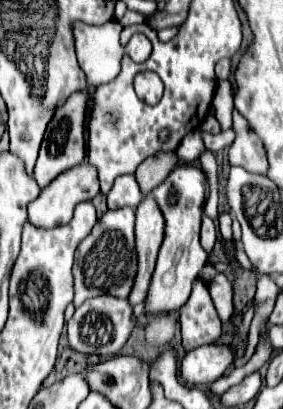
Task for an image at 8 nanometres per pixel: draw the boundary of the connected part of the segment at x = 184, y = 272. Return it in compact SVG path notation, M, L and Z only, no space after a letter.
M178 164L168 178L154 188L154 198L164 216L164 240L158 252L156 268L152 272L150 288L144 300L146 314L162 314L162 312L178 312L188 296L192 282L198 278L200 270L208 262L208 254L200 246L200 220L204 214L208 182L204 172L196 164Z

